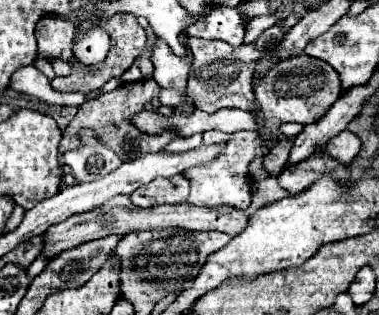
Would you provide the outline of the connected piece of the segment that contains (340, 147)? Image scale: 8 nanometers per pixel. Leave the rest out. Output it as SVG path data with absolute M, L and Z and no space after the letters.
M348 129L338 133L334 139L330 139L328 145L324 147L326 155L330 155L346 165L358 155L358 151L360 151L360 139L354 133L350 133Z

